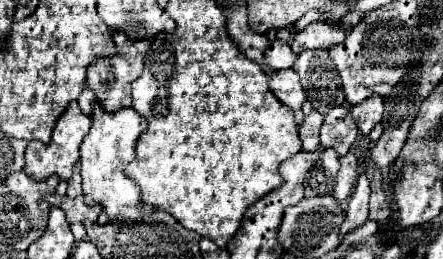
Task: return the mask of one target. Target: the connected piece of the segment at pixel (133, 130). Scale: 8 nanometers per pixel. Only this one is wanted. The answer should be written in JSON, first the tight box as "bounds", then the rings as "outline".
{"bounds":[80,100,152,220],"outline":[[[98,100],[92,104],[92,126],[88,134],[84,136],[84,142],[80,146],[80,172],[82,172],[82,188],[84,188],[84,200],[88,206],[102,204],[110,220],[116,218],[138,218],[148,216],[152,212],[152,206],[146,206],[140,200],[140,188],[138,184],[128,178],[122,170],[126,164],[136,158],[136,140],[140,132],[144,130],[146,118],[140,116],[134,108],[124,108],[118,112],[106,112]]]}

